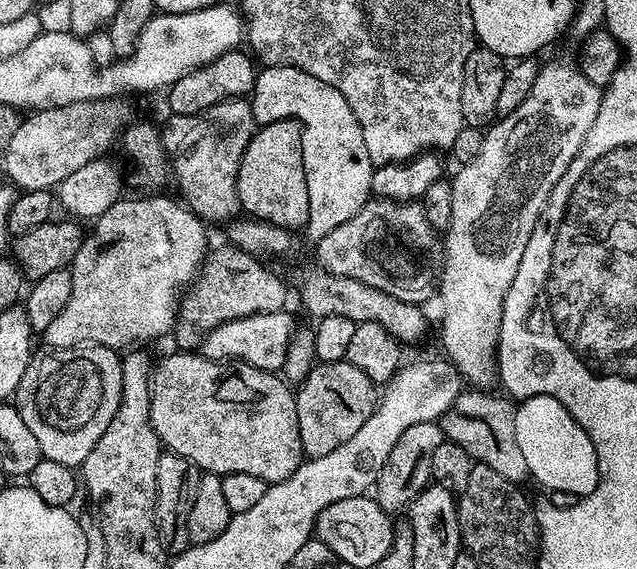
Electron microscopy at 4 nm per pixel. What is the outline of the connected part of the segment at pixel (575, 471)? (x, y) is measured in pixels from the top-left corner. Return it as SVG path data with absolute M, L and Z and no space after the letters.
M551 395L525 397L515 407L513 425L527 473L544 487L581 498L599 484L599 464L592 440L558 399Z

